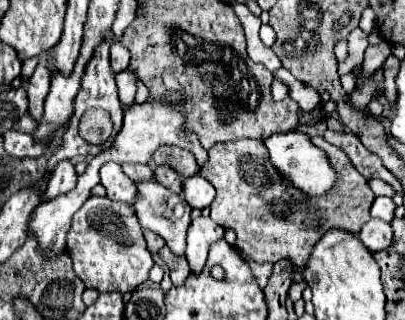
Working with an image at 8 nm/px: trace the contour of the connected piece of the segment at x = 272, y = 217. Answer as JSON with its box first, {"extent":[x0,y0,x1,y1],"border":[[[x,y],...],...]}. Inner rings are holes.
{"extent":[200,137,374,263],"border":[[[312,137],[312,143],[328,153],[332,167],[338,173],[336,185],[316,199],[300,197],[296,189],[286,189],[280,183],[278,173],[268,159],[266,145],[260,139],[216,143],[208,151],[208,161],[202,165],[200,173],[216,189],[216,199],[210,205],[210,217],[224,229],[234,229],[238,235],[236,247],[256,263],[276,263],[286,257],[294,263],[306,263],[314,243],[328,229],[340,227],[358,233],[370,219],[374,193],[370,191],[366,177],[356,171],[340,147],[326,143],[322,137]]]}

